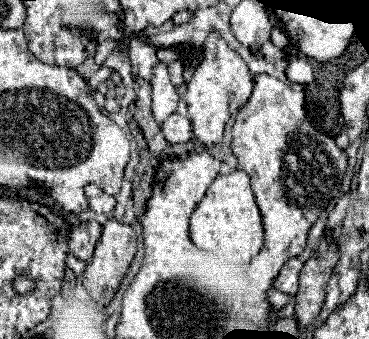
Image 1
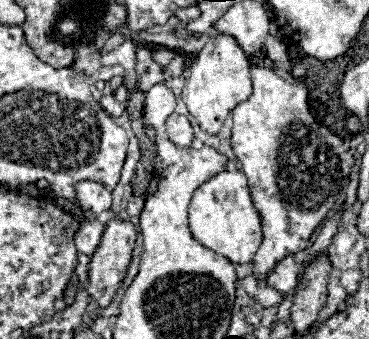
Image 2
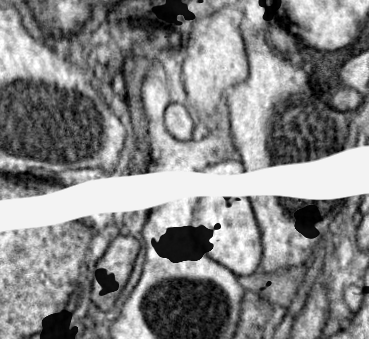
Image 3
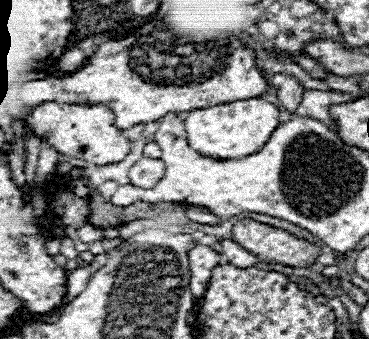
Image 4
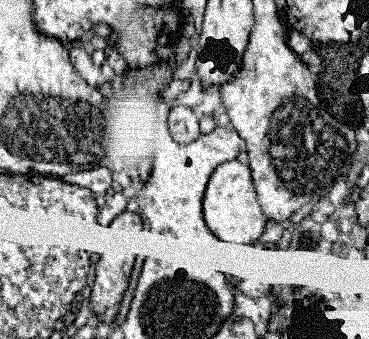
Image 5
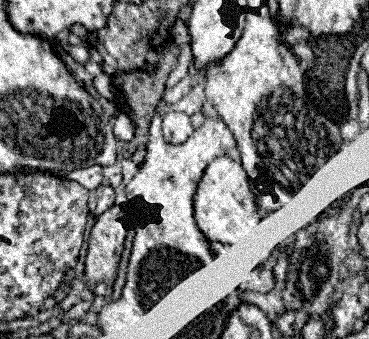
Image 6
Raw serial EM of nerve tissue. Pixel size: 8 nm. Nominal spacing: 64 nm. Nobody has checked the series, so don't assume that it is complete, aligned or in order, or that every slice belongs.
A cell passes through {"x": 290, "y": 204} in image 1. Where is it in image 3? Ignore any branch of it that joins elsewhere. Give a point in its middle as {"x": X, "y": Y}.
{"x": 289, "y": 142}

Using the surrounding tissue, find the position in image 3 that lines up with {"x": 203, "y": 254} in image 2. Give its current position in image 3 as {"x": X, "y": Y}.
{"x": 205, "y": 265}

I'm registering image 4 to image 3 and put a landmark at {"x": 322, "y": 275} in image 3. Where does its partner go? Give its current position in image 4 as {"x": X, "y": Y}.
{"x": 280, "y": 38}

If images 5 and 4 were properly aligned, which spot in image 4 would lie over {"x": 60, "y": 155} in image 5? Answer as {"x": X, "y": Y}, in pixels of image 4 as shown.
{"x": 170, "y": 295}

